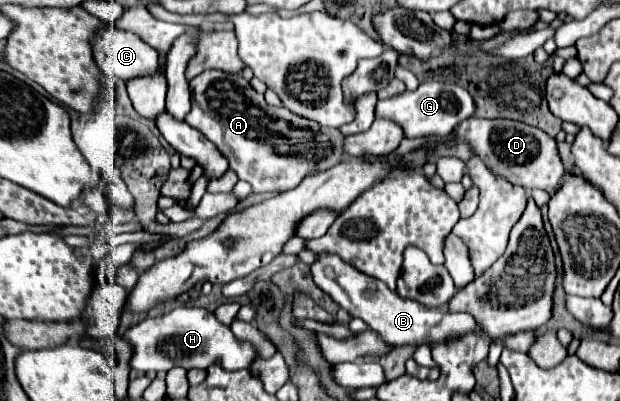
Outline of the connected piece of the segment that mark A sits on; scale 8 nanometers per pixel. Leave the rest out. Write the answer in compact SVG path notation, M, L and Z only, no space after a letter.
M207 69L191 79L189 87L191 111L185 121L225 151L231 169L253 187L253 193L285 191L287 183L301 183L309 173L321 173L345 159L345 135L339 129L269 105L241 75Z

